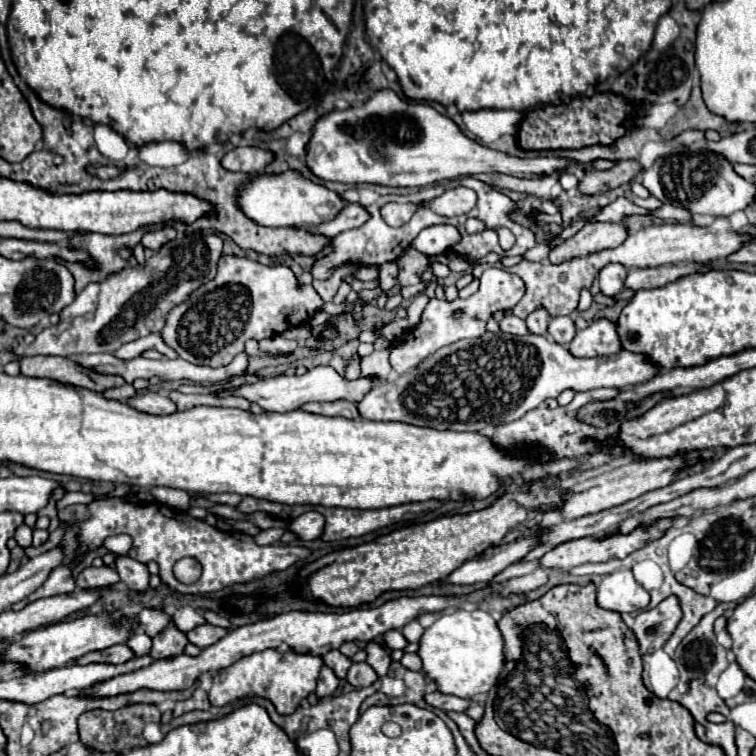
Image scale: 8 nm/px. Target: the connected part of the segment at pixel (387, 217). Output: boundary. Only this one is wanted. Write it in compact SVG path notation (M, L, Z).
M390 202L384 205L381 209L381 215L384 221L391 227L401 227L402 223L402 209L406 205L400 205L400 203Z

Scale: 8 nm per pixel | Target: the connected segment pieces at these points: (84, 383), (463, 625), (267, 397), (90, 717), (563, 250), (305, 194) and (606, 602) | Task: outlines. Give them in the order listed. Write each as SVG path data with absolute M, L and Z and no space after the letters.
M44 355L24 357L20 361L20 373L24 377L48 377L48 379L68 383L68 385L78 385L96 393L104 393L106 389L124 385L122 377L96 375L66 357L44 357Z
M458 609L442 613L420 637L418 655L422 659L424 675L436 685L440 693L456 697L472 697L486 693L496 685L498 673L504 665L504 639L490 613L476 609Z
M314 367L310 371L306 371L304 375L296 377L288 377L288 375L280 375L280 377L270 377L270 379L260 379L256 383L246 383L234 389L222 389L218 393L212 393L214 397L244 397L250 403L258 403L264 411L292 411L298 409L300 405L308 403L308 401L336 401L336 399L354 399L360 401L372 387L376 385L376 379L354 379L354 381L346 381L344 377L340 377L332 367Z
M130 705L118 711L88 711L78 719L78 733L80 733L80 743L90 749L90 751L100 751L100 753L110 753L116 751L118 755L124 755L136 747L144 747L146 739L142 735L142 729L148 723L158 723L160 721L160 709L156 705Z
M588 223L566 243L550 251L550 263L570 261L574 257L588 257L602 249L618 247L626 239L626 229L618 223Z
M286 171L280 175L260 175L258 179L248 181L238 191L238 203L252 221L266 227L322 225L322 221L332 221L348 205L348 201L342 201L336 191L306 181L296 171Z
M620 569L606 575L596 589L598 605L616 613L634 613L648 609L650 593L636 583L632 571Z

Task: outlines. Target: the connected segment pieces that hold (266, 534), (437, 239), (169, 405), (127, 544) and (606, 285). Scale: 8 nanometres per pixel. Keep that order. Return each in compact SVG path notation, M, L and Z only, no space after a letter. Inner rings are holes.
M266 529L266 531L260 531L254 540L258 545L274 545L280 541L282 535L284 535L284 529Z
M434 225L434 227L426 227L416 237L412 241L412 247L416 251L432 257L432 255L450 251L458 243L458 237L460 237L460 233L452 225Z
M146 391L144 395L136 395L128 403L134 409L138 409L142 413L150 413L150 415L170 415L170 413L178 411L174 401L170 401L170 397L158 395L158 393L152 393L152 391Z
M127 534L112 535L104 541L104 547L114 555L124 557L124 555L128 555L128 551L132 547L132 537Z
M606 265L600 275L598 275L598 281L600 281L600 291L606 295L606 297L616 297L622 289L624 289L624 281L626 281L626 267L624 265Z

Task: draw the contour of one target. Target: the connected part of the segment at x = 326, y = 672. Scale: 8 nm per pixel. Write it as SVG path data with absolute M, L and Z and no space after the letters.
M322 667L320 679L318 679L318 687L314 691L316 697L318 699L326 699L326 697L330 697L336 691L336 687L338 687L338 679L336 679L334 671L328 669L328 667Z

